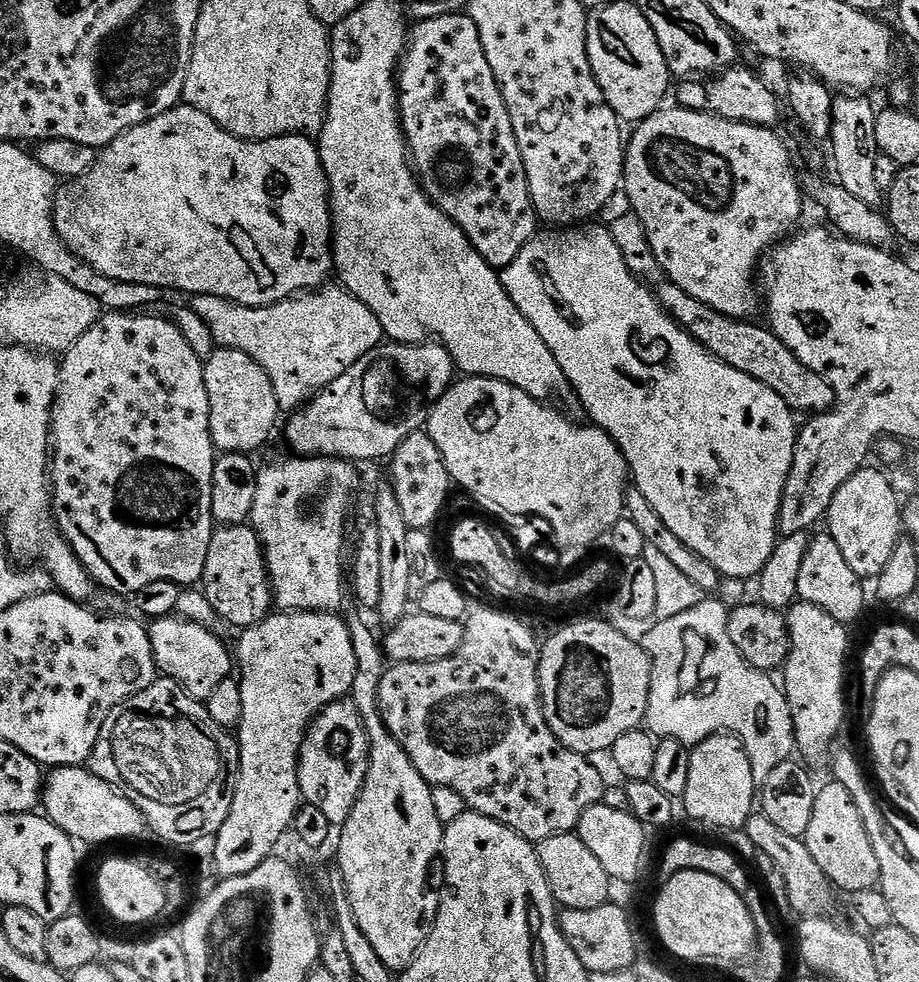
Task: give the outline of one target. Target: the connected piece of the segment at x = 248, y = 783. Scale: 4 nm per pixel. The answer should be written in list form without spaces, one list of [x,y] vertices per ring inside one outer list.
[[[283,610],[277,611],[275,614],[269,614],[262,622],[258,622],[253,628],[243,629],[239,633],[240,645],[235,645],[234,656],[238,661],[238,679],[240,682],[240,689],[242,690],[242,718],[238,725],[238,743],[240,746],[240,773],[238,774],[238,782],[236,783],[236,789],[234,790],[234,802],[230,802],[230,814],[226,814],[226,822],[222,822],[222,826],[216,831],[214,837],[214,862],[216,863],[216,870],[221,877],[227,878],[229,876],[241,876],[242,874],[250,874],[250,870],[258,870],[258,866],[262,866],[262,862],[269,859],[273,855],[272,852],[276,848],[276,843],[283,838],[284,835],[289,835],[290,829],[296,823],[296,813],[300,811],[302,807],[302,797],[300,794],[300,782],[298,780],[298,766],[300,765],[300,747],[305,739],[306,733],[313,720],[316,719],[318,713],[322,711],[326,706],[330,706],[336,700],[343,700],[351,693],[354,686],[354,674],[358,674],[358,661],[354,658],[354,642],[350,638],[350,630],[348,629],[348,620],[343,615],[335,612],[285,612]]]

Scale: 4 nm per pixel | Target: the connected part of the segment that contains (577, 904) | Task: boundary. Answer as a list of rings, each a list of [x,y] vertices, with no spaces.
[[[567,832],[541,840],[536,844],[536,853],[561,909],[594,910],[594,906],[609,903],[608,891],[614,887],[613,881],[606,874],[602,862],[598,862],[598,857],[586,847],[586,842],[582,842],[579,835]]]

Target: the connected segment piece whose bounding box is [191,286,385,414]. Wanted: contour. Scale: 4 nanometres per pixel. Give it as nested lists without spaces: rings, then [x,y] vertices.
[[[321,286],[261,308],[242,306],[217,296],[197,296],[191,303],[197,318],[212,335],[213,345],[242,350],[242,354],[250,354],[250,358],[254,358],[254,362],[258,362],[258,366],[266,370],[281,409],[285,413],[292,414],[303,409],[313,396],[317,396],[326,386],[330,386],[330,382],[342,378],[342,374],[346,374],[346,370],[350,370],[350,366],[354,366],[358,358],[362,358],[371,348],[380,347],[385,339],[382,322],[374,318],[366,302],[354,298],[354,294],[347,292],[343,286],[332,287]]]

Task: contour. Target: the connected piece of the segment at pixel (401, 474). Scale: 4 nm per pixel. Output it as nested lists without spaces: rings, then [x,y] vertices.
[[[421,430],[410,434],[402,446],[390,458],[392,464],[392,480],[390,486],[398,498],[398,506],[402,506],[402,514],[406,517],[409,529],[431,529],[431,524],[440,516],[444,503],[448,500],[448,488],[450,489],[450,477],[446,470],[446,462],[434,446],[434,442]]]

